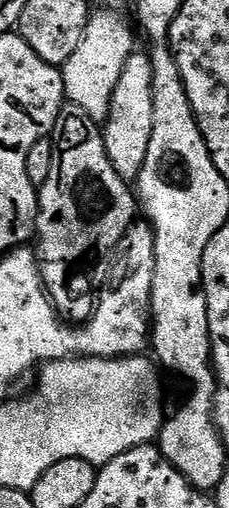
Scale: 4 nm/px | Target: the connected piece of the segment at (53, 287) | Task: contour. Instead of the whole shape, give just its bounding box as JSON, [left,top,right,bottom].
[35,103,139,323]

